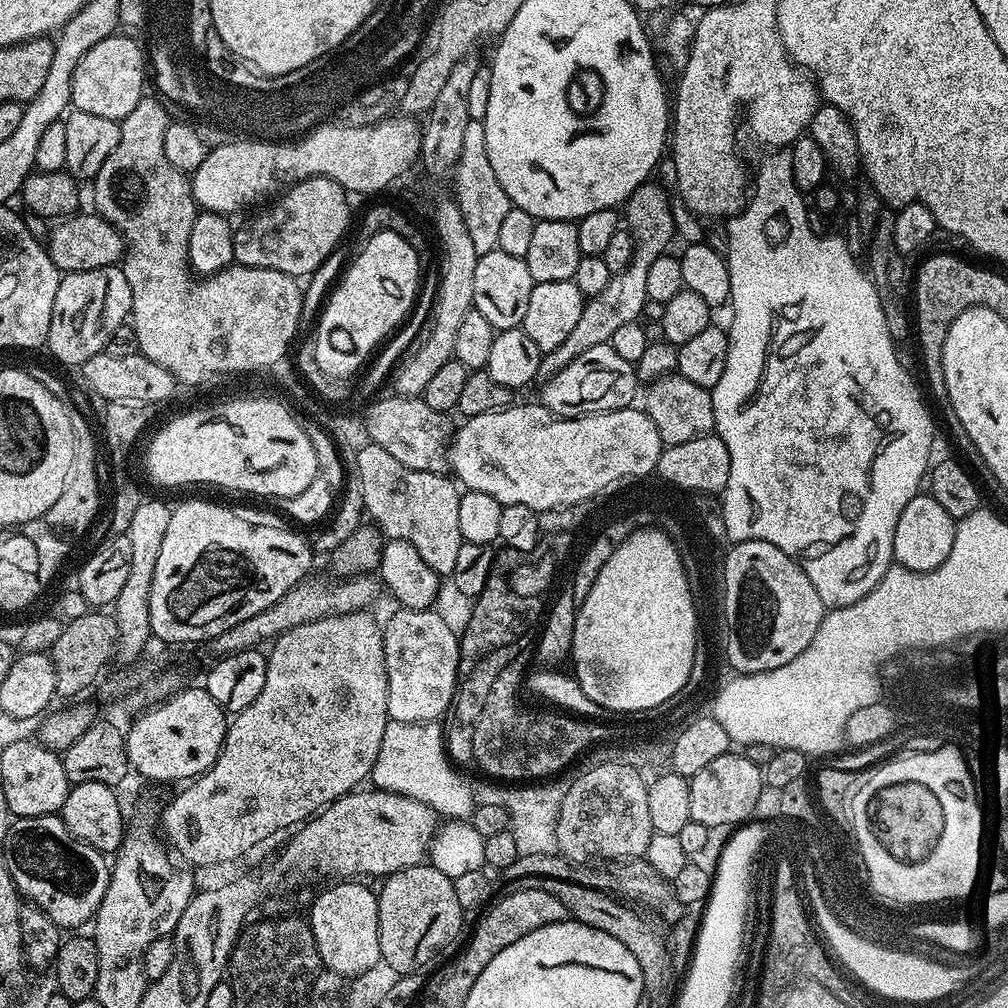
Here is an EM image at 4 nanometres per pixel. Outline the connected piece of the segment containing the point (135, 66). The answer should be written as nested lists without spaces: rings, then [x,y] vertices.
[[[113,34],[102,38],[102,42],[94,42],[86,54],[74,66],[72,75],[71,107],[78,112],[98,114],[102,118],[122,121],[134,106],[146,94],[144,88],[144,66],[146,70],[146,52],[136,40],[128,36]]]

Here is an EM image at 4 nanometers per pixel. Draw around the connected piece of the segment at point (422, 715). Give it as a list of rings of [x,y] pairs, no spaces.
[[[400,608],[389,618],[383,621],[382,631],[384,634],[384,661],[386,662],[386,678],[388,679],[388,719],[398,722],[426,722],[427,720],[439,721],[448,711],[452,696],[456,692],[456,675],[459,670],[459,646],[458,632],[452,629],[436,610],[426,608]]]

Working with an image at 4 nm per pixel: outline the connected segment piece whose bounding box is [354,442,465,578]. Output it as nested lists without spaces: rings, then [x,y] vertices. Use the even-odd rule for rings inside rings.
[[[371,442],[358,448],[354,473],[361,482],[367,519],[375,525],[381,537],[410,542],[430,570],[442,578],[451,577],[458,550],[462,550],[465,544],[458,526],[461,489],[457,481],[448,474],[402,466],[394,454],[386,454],[382,446]]]

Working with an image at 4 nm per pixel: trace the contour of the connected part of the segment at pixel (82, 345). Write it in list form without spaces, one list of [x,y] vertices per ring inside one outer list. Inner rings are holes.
[[[123,267],[65,272],[58,282],[58,294],[54,294],[54,314],[50,314],[46,349],[60,364],[82,366],[94,354],[104,351],[110,334],[131,315],[130,282],[126,282]]]

